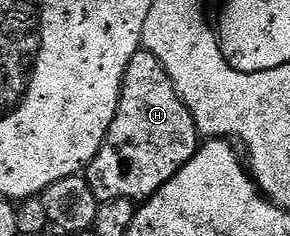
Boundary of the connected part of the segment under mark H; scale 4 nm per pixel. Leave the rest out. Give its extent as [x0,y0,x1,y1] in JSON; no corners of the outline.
[84,49,199,204]

